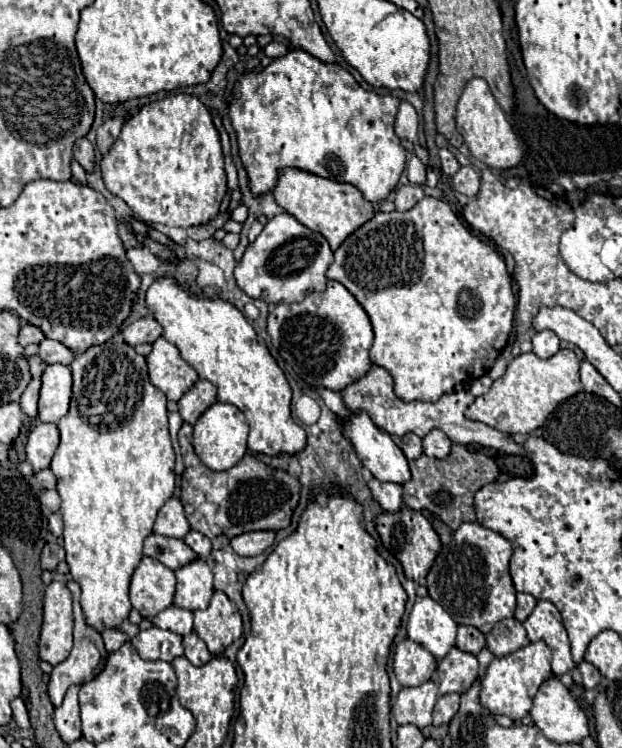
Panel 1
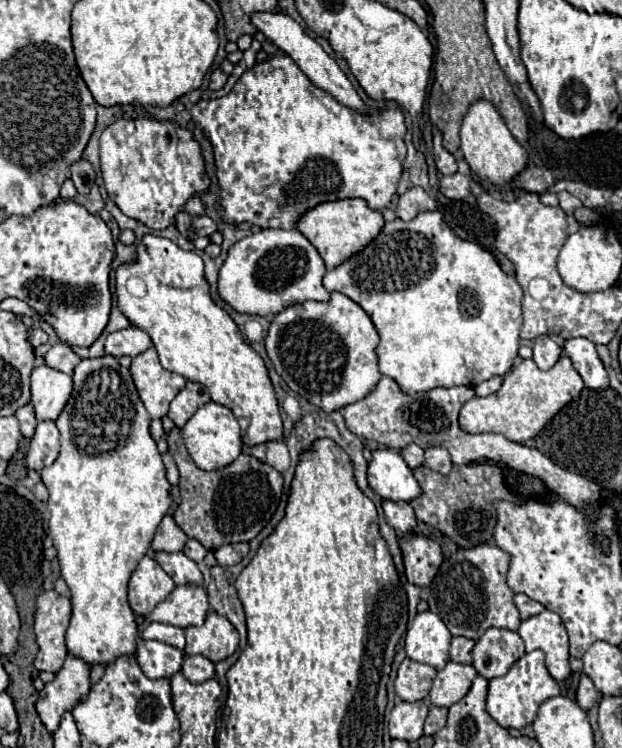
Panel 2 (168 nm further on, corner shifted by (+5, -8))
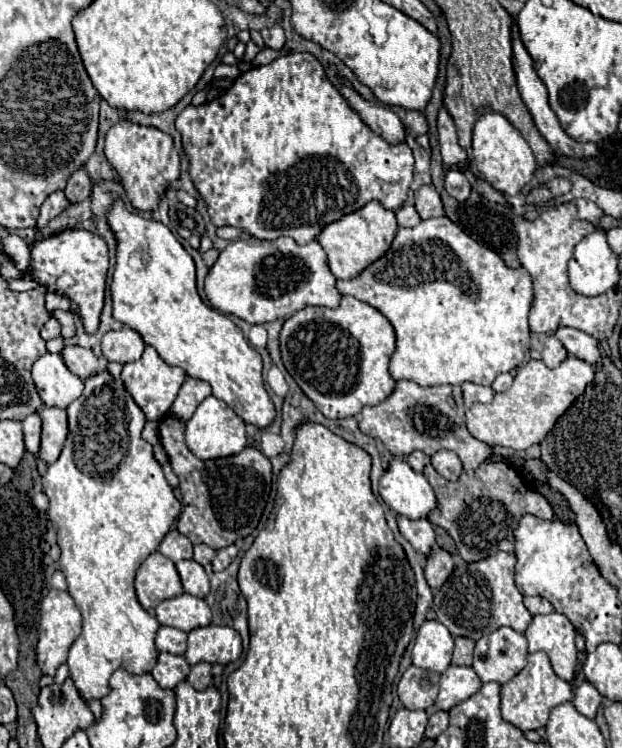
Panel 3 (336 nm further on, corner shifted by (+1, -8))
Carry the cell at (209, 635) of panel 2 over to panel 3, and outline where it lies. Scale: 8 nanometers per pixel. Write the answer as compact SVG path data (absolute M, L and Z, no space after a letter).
M205 625L189 631L185 659L189 665L207 661L227 665L241 655L241 637L227 625Z

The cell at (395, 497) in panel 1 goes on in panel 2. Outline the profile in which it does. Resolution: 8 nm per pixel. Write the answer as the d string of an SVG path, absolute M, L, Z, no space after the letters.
M383 501L383 511L385 511L387 523L393 529L397 529L403 537L413 535L417 519L415 519L415 513L413 513L409 503L403 503L403 501L397 501L397 503L395 501Z

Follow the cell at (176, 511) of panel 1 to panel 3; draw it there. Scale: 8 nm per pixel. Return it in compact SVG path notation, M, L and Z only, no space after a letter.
M171 529L165 539L161 541L159 553L169 557L171 561L181 561L181 559L191 559L193 557L193 545L191 541L181 535L177 529Z

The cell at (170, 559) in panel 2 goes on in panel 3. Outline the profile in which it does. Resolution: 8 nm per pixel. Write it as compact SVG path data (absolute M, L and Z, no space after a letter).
M185 559L185 561L177 561L175 563L183 589L195 597L205 597L209 593L209 577L205 573L205 569L193 561L193 559Z

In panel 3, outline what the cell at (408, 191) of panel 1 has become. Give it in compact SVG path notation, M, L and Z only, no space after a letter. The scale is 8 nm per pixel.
M423 185L421 189L415 191L415 209L421 219L431 219L431 217L443 215L443 205L441 205L439 193L435 191L433 185Z

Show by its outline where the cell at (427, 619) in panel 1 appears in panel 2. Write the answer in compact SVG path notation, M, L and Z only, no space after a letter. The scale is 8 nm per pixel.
M431 611L417 613L405 635L407 657L419 663L427 663L437 671L449 661L451 633L445 623Z

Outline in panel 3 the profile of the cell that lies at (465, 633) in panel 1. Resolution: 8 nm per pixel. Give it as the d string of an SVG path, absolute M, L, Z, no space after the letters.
M457 637L455 651L453 651L453 663L455 665L471 665L473 649L475 649L475 641L471 641L467 637Z

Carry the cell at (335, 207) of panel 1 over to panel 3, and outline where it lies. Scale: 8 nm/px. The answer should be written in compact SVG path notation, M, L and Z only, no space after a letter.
M369 201L361 209L351 211L341 219L325 225L317 235L317 241L329 257L331 273L337 279L347 279L357 277L367 265L371 265L371 261L377 261L387 251L387 245L391 245L391 237L395 237L395 229L395 213L383 209L379 201Z

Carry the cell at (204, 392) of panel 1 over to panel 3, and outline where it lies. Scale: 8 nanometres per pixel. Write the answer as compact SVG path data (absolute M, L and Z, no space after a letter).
M189 377L183 383L183 387L179 389L179 395L169 409L169 415L177 417L181 421L189 421L191 415L195 413L197 405L209 395L211 395L211 385L207 381L199 381L199 379Z

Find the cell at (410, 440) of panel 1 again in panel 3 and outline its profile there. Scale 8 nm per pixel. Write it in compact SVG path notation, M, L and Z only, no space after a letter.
M413 451L407 459L407 463L411 465L413 471L423 471L423 467L429 463L429 455L423 451Z

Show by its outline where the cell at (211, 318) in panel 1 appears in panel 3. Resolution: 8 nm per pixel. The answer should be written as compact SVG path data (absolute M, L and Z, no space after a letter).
M121 201L113 205L107 219L109 219L109 227L115 231L117 237L117 263L115 263L113 283L111 283L113 317L125 323L127 327L135 329L147 345L155 347L155 351L167 365L177 365L189 377L207 381L213 387L213 395L225 401L229 407L233 407L233 411L245 423L255 425L259 429L271 425L277 417L277 411L263 385L263 359L255 349L247 345L243 331L227 315L201 301L195 283L193 257L185 251L185 247L165 225L157 221L147 221L137 213L127 213Z

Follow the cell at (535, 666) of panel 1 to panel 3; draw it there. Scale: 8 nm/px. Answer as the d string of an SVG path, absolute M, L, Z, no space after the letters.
M533 653L527 657L527 665L505 685L501 685L501 713L503 719L511 725L519 727L521 731L527 729L541 729L547 725L549 711L555 705L561 705L563 701L571 701L571 685L559 677L555 677L555 671L551 669L551 661L547 653Z

